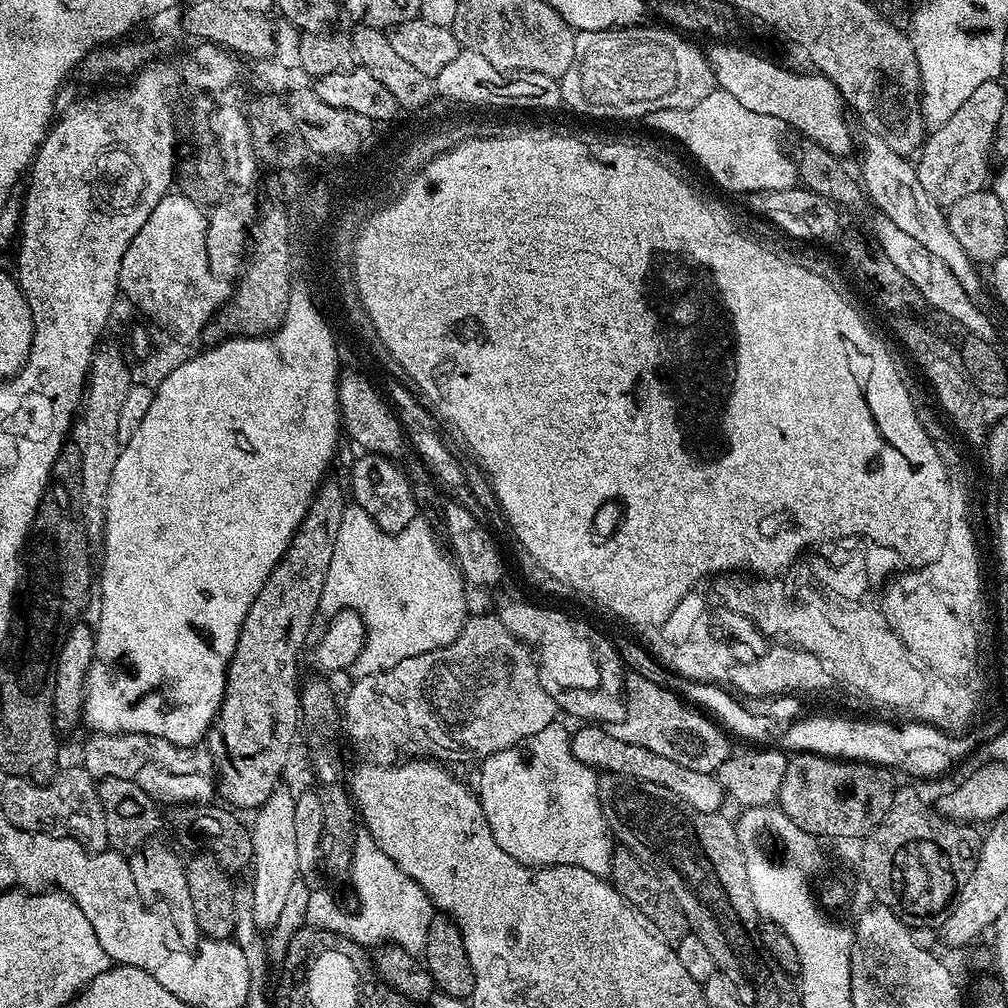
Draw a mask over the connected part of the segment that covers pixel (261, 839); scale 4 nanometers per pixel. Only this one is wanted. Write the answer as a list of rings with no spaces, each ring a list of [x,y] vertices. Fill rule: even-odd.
[[[277,786],[266,798],[261,808],[255,809],[256,821],[251,821],[252,833],[252,923],[257,929],[272,928],[280,920],[288,899],[292,896],[292,887],[296,884],[296,872],[301,871],[298,862],[298,850],[294,839],[294,806],[296,796],[288,793],[283,786]]]

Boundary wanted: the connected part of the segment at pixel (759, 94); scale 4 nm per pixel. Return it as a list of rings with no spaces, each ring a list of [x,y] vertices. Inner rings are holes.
[[[716,42],[712,49],[707,49],[706,55],[708,65],[712,68],[712,73],[716,75],[716,83],[719,91],[730,94],[730,98],[738,98],[746,110],[754,110],[754,114],[766,114],[770,118],[779,120],[781,125],[793,128],[803,139],[812,140],[818,146],[830,150],[830,154],[844,158],[854,144],[854,132],[848,126],[846,120],[846,105],[844,98],[832,82],[825,76],[817,74],[815,71],[791,72],[788,68],[783,68],[780,64],[775,64],[772,60],[767,60],[764,56],[759,56],[756,52],[751,52],[748,48],[739,48],[732,42]]]

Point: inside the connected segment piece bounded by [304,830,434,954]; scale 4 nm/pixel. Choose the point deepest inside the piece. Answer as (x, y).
(392, 906)

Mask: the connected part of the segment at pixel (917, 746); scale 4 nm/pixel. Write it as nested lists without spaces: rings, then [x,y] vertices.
[[[802,716],[783,731],[778,744],[790,754],[804,752],[832,759],[859,760],[861,763],[876,764],[889,770],[900,770],[916,778],[928,778],[950,769],[972,748],[990,742],[987,736],[966,736],[964,740],[950,740],[936,736],[933,727],[929,730],[918,730],[916,726],[899,728],[896,722],[882,721],[884,722],[852,720],[840,716]]]

